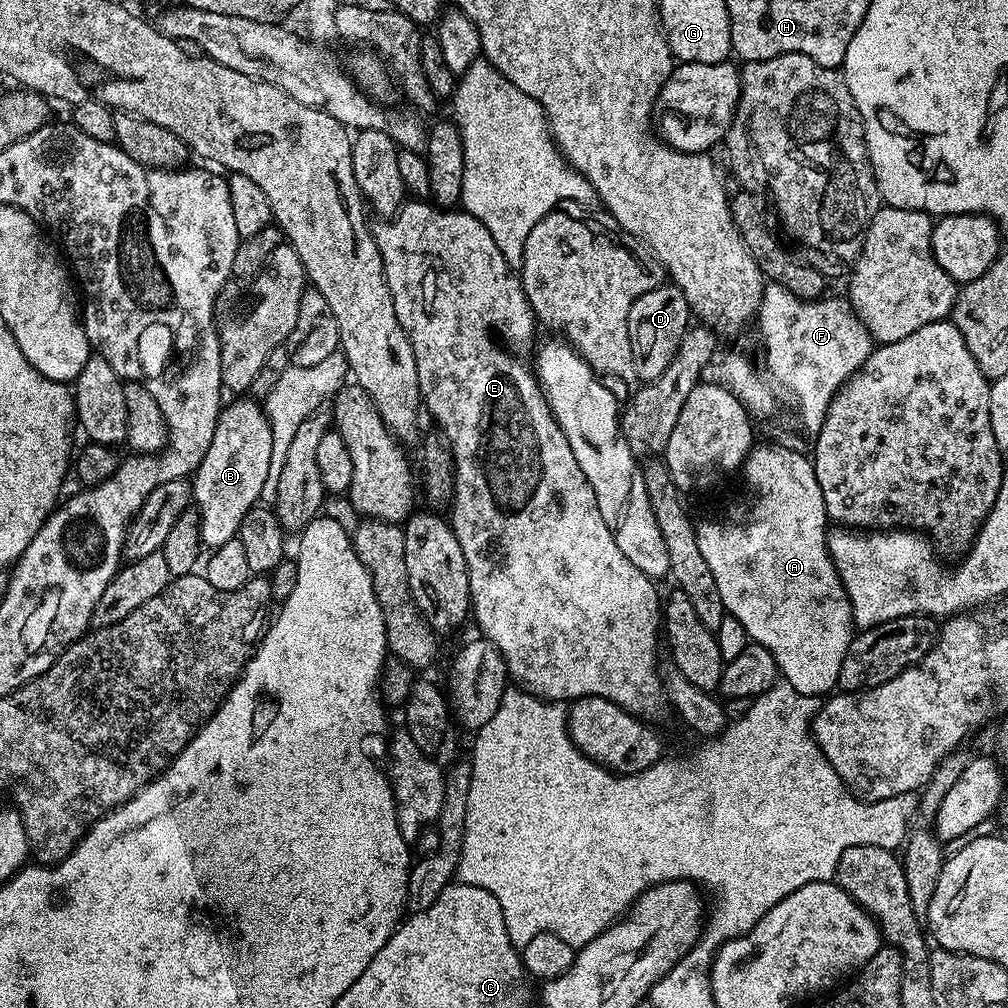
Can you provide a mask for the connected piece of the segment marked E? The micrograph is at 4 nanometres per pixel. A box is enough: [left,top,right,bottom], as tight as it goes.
[372,198,666,718]

